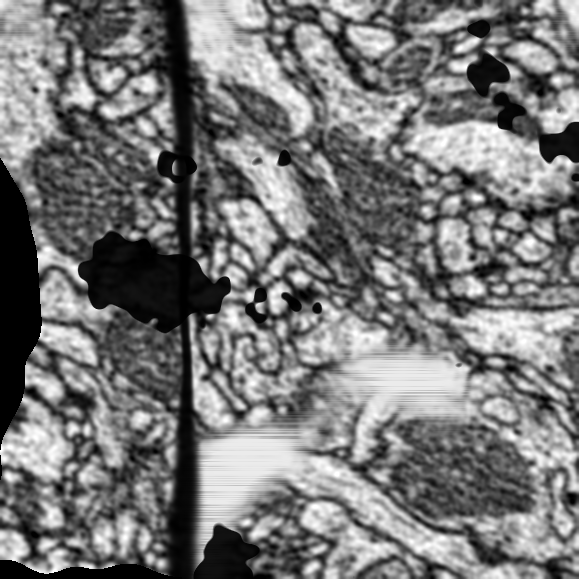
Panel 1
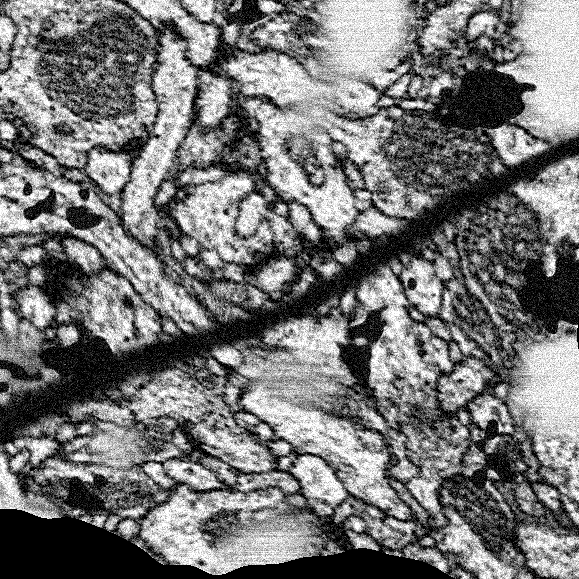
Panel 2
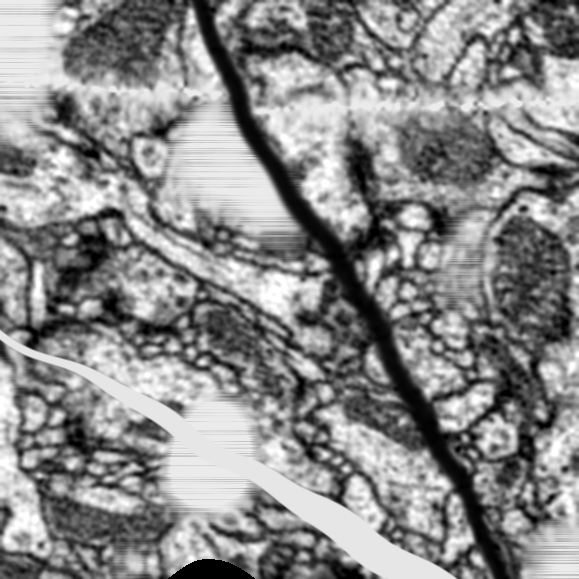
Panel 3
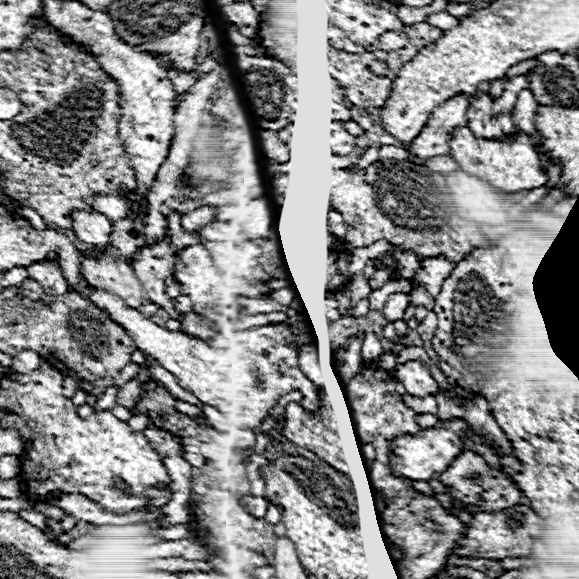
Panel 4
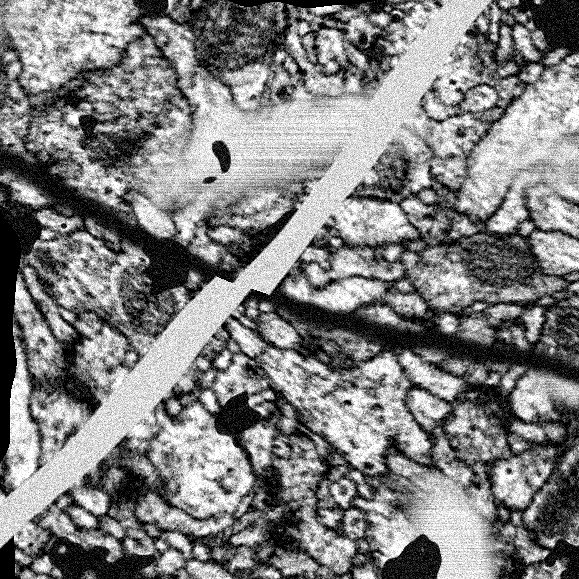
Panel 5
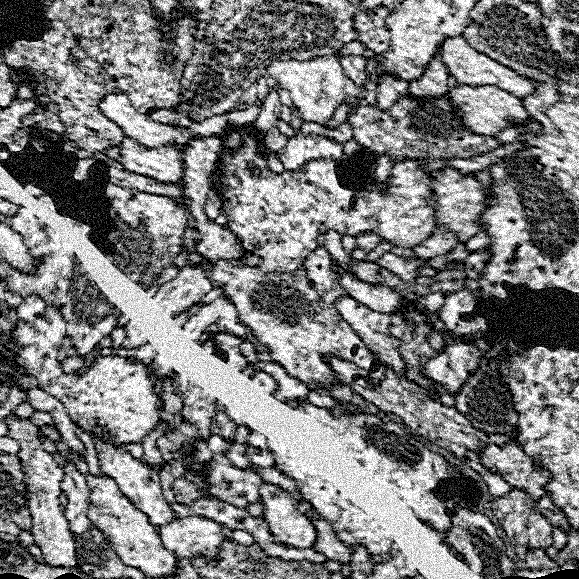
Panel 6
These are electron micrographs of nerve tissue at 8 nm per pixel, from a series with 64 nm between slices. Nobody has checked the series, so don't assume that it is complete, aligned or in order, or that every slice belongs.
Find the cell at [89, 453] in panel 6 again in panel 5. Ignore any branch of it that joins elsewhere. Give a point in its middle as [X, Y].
[200, 553]

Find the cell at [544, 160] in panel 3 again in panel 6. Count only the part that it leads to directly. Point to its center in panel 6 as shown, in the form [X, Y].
[483, 108]

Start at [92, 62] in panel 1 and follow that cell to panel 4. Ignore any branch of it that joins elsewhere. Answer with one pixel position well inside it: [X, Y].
[491, 489]

